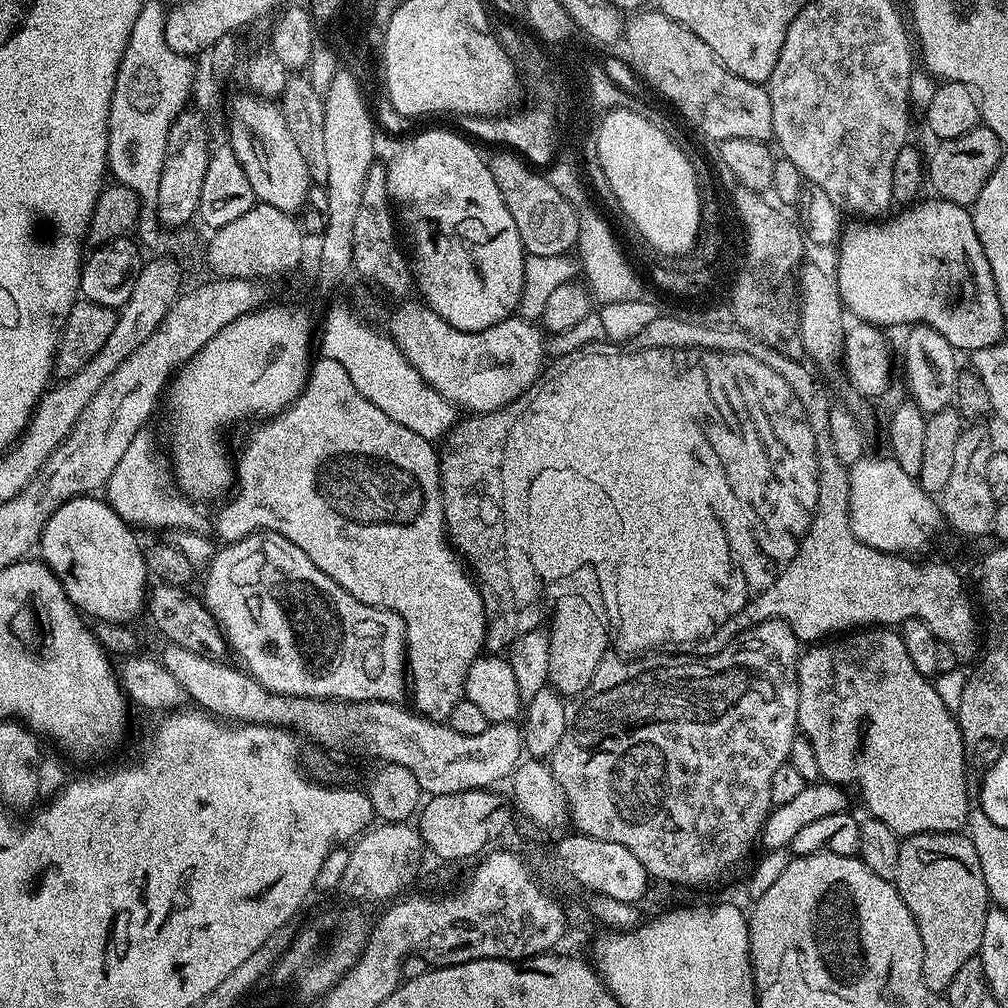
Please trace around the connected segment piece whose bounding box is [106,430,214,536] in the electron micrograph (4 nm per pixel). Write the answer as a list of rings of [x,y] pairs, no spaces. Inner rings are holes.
[[[145,430],[130,442],[126,454],[110,474],[106,485],[106,502],[133,529],[174,528],[184,532],[194,532],[207,536],[213,531],[214,520],[211,515],[203,516],[197,505],[192,503],[176,486],[174,473],[169,463],[156,453],[151,431]]]

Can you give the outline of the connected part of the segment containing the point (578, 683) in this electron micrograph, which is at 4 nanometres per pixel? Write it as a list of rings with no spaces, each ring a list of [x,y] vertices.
[[[578,600],[575,604],[567,603],[556,608],[554,614],[556,618],[548,632],[550,642],[548,684],[562,697],[575,698],[582,690],[586,690],[586,686],[590,686],[590,678],[594,678],[594,670],[598,670],[598,666],[604,661],[610,648],[610,628],[596,604],[588,608],[587,604]]]

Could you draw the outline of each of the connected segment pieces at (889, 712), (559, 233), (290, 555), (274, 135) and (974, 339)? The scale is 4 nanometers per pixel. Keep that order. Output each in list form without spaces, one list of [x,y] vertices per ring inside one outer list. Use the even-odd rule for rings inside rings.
[[[880,626],[875,630],[860,630],[855,634],[844,634],[827,642],[817,643],[803,653],[798,666],[798,718],[796,723],[802,735],[814,748],[821,777],[829,784],[835,784],[845,790],[853,790],[860,795],[862,803],[868,807],[867,815],[878,822],[886,822],[897,837],[913,836],[923,832],[960,832],[967,825],[968,810],[968,764],[964,761],[966,741],[960,733],[960,721],[956,719],[953,709],[938,698],[935,683],[929,677],[918,674],[914,670],[914,662],[910,662],[910,654],[906,654],[906,646],[902,642],[899,631]]]
[[[508,150],[497,152],[500,153],[490,160],[492,178],[506,202],[506,210],[510,210],[510,218],[514,218],[514,226],[518,226],[525,253],[528,256],[563,256],[571,253],[577,247],[581,219],[578,212],[572,209],[573,201],[554,190],[547,175],[533,170],[519,155]]]
[[[254,532],[251,536],[235,540],[232,544],[224,544],[207,564],[204,576],[204,592],[202,601],[208,612],[218,622],[227,647],[240,661],[239,667],[253,679],[257,680],[267,692],[282,694],[283,696],[301,696],[315,700],[339,700],[341,702],[355,702],[358,700],[390,700],[400,702],[406,696],[406,645],[404,643],[404,620],[398,614],[387,612],[385,608],[375,608],[366,602],[358,602],[358,598],[351,596],[334,578],[330,578],[294,542],[282,538],[273,532]]]
[[[245,95],[236,96],[233,100],[231,97],[232,117],[228,120],[227,143],[234,150],[238,162],[242,162],[242,170],[246,170],[246,178],[250,178],[250,186],[259,203],[274,206],[274,210],[299,213],[307,202],[310,187],[305,160],[286,128],[280,108],[271,99]]]
[[[931,198],[932,200],[921,199],[911,206],[903,209],[904,216],[896,216],[889,224],[884,222],[852,222],[852,225],[845,227],[838,236],[838,249],[840,253],[836,256],[836,268],[834,275],[836,285],[840,291],[840,301],[849,313],[852,312],[857,321],[864,321],[868,324],[885,326],[884,324],[904,324],[911,326],[918,323],[925,323],[942,334],[955,350],[965,354],[971,354],[982,350],[986,346],[994,346],[1005,339],[1006,325],[1002,322],[1002,310],[998,302],[998,290],[994,286],[994,274],[990,270],[990,262],[986,262],[986,254],[982,250],[982,242],[978,242],[978,234],[974,234],[974,222],[971,211],[962,205],[955,205],[954,202]]]

